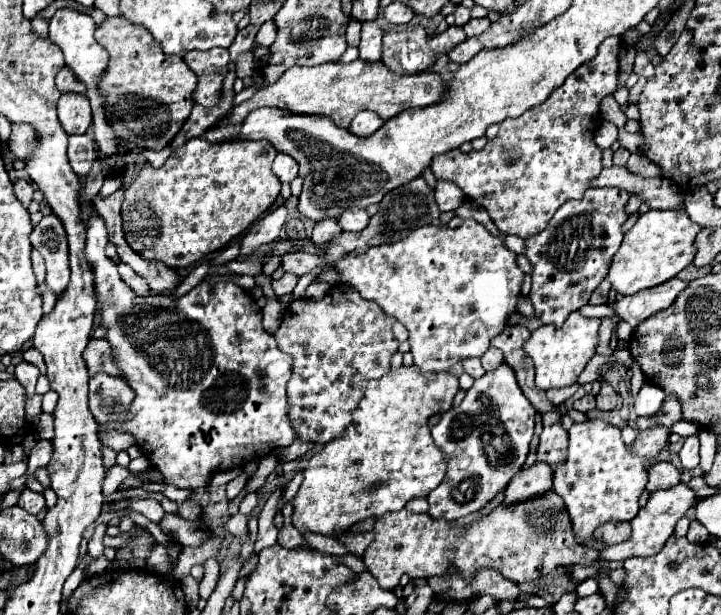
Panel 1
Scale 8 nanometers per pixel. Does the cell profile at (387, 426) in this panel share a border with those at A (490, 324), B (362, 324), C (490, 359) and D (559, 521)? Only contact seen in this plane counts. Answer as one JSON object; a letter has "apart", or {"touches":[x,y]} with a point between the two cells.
{"A":{"touches":[428,372]},"B":{"touches":[355,408]},"C":"apart","D":{"touches":[389,511]}}

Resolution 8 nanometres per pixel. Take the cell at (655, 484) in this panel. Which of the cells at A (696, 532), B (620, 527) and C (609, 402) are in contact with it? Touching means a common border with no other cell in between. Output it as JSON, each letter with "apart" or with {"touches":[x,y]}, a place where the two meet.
{"A":"apart","B":"apart","C":"apart"}

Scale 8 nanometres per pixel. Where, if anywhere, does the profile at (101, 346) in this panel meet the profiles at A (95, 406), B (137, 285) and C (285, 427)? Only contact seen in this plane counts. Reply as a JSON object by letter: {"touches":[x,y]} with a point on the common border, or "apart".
{"A":{"touches":[105,373]},"B":"apart","C":{"touches":[112,355]}}

